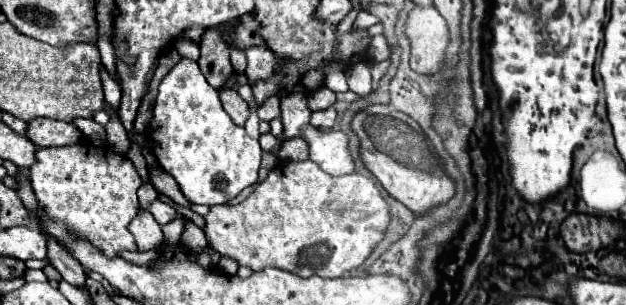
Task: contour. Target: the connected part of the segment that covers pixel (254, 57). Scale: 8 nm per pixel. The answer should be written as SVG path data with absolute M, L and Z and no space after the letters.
M256 45L256 47L248 47L246 51L246 75L250 79L250 85L256 83L256 79L262 77L270 77L270 73L274 71L274 67L280 63L280 59L276 57L276 53L272 53L270 49L266 49L264 45Z

